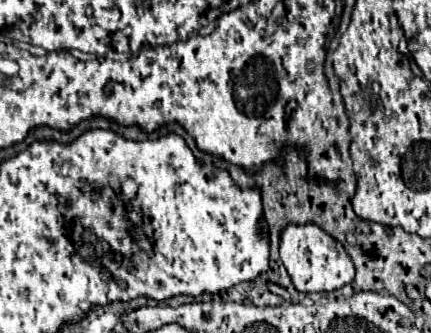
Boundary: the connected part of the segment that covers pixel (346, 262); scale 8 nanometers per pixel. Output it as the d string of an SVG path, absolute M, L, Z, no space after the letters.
M288 225L280 237L282 263L300 293L320 293L344 287L354 279L354 265L340 241L324 233L318 225Z

